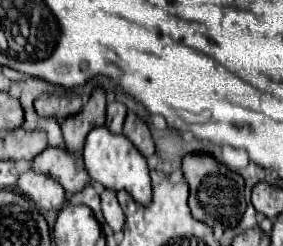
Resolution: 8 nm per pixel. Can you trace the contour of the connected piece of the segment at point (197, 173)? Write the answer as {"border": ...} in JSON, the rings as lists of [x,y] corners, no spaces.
{"border":[[[186,155],[182,161],[182,175],[188,183],[190,197],[188,205],[192,209],[192,217],[206,223],[214,229],[214,225],[222,225],[224,229],[236,227],[246,211],[244,199],[244,179],[238,173],[220,173],[222,165],[210,155]]]}

